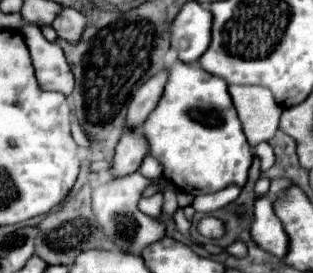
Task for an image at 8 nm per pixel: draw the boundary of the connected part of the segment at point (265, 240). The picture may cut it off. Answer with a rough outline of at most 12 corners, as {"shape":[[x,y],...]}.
{"shape":[[274,194],[256,200],[252,240],[284,256],[288,236],[272,210]]}

